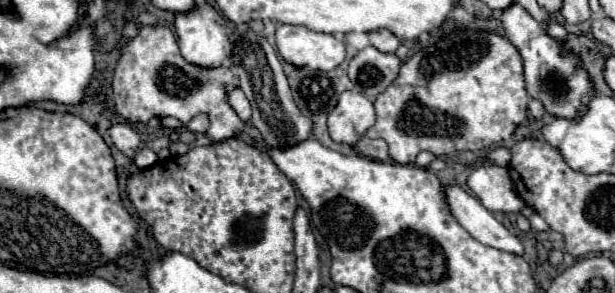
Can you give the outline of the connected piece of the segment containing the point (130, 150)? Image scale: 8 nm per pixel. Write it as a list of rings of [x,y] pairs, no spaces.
[[[113,125],[109,135],[113,137],[113,145],[123,153],[127,155],[129,159],[135,157],[141,141],[139,141],[139,135],[129,127],[129,125]]]

